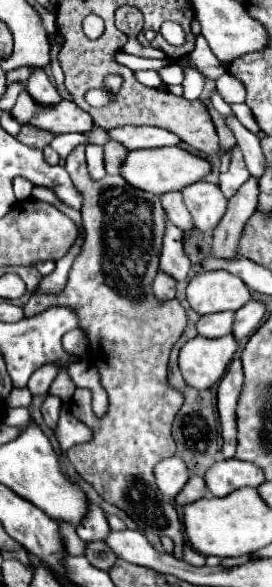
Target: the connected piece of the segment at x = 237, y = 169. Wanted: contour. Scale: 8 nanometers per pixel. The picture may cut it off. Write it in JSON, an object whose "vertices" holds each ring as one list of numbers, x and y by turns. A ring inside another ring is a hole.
{"vertices":[[235,144,229,152,231,152,231,164,229,164,229,170,225,172,225,174,221,174,219,176,219,188,223,190,223,194,227,196,227,198,231,198,235,192,237,192,237,188,243,184,243,182,247,182,249,180,249,172,247,172,247,168,245,168,245,160,243,160,243,154,237,150,239,146]]}

